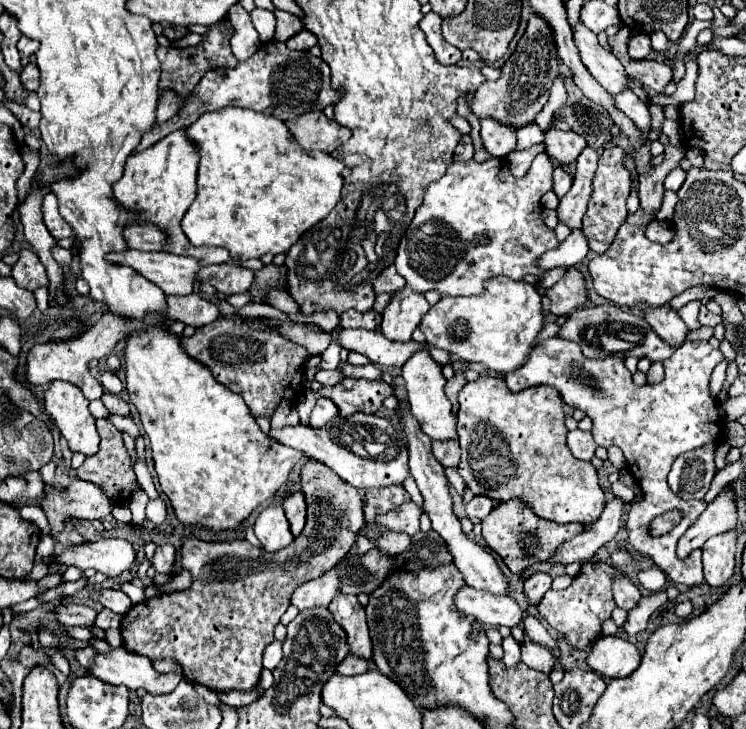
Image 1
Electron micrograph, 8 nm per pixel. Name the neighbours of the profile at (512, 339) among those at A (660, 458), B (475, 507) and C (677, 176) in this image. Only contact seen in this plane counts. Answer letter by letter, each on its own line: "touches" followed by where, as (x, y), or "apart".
A: touches (522, 363)
B: apart
C: apart

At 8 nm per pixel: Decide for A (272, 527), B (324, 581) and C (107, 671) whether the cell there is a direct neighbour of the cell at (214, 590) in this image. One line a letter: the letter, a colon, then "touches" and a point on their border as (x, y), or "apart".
A: touches (265, 550)
B: touches (292, 593)
C: touches (135, 652)

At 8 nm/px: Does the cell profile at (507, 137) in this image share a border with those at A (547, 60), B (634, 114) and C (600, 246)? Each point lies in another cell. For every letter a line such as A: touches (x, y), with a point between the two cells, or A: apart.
A: touches (500, 122)
B: apart
C: apart

